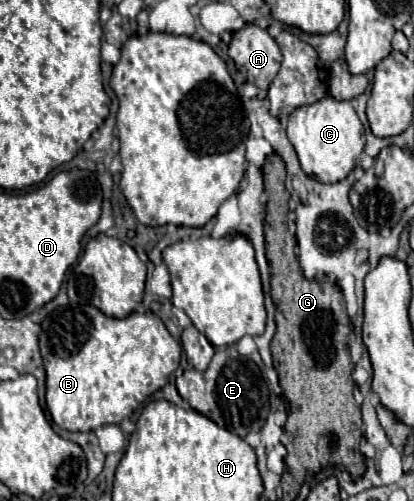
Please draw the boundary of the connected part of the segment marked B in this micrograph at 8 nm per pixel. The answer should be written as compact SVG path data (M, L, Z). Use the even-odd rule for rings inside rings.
M61 306L41 324L39 348L47 372L45 404L57 426L71 432L89 432L103 424L119 424L153 392L169 382L181 358L181 346L153 312L133 312L127 318L109 318L95 306Z

